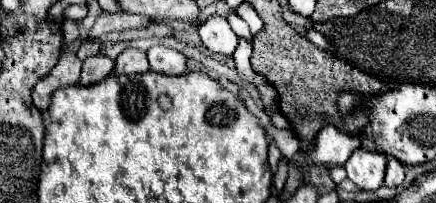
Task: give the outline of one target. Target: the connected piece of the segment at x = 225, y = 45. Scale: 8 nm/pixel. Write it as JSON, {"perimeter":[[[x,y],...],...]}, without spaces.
{"perimeter":[[[211,16],[209,20],[205,20],[199,26],[199,36],[201,36],[201,42],[211,52],[223,54],[227,58],[233,56],[233,52],[235,52],[235,48],[239,44],[239,38],[231,30],[229,22],[225,18],[221,18],[221,16]]]}

